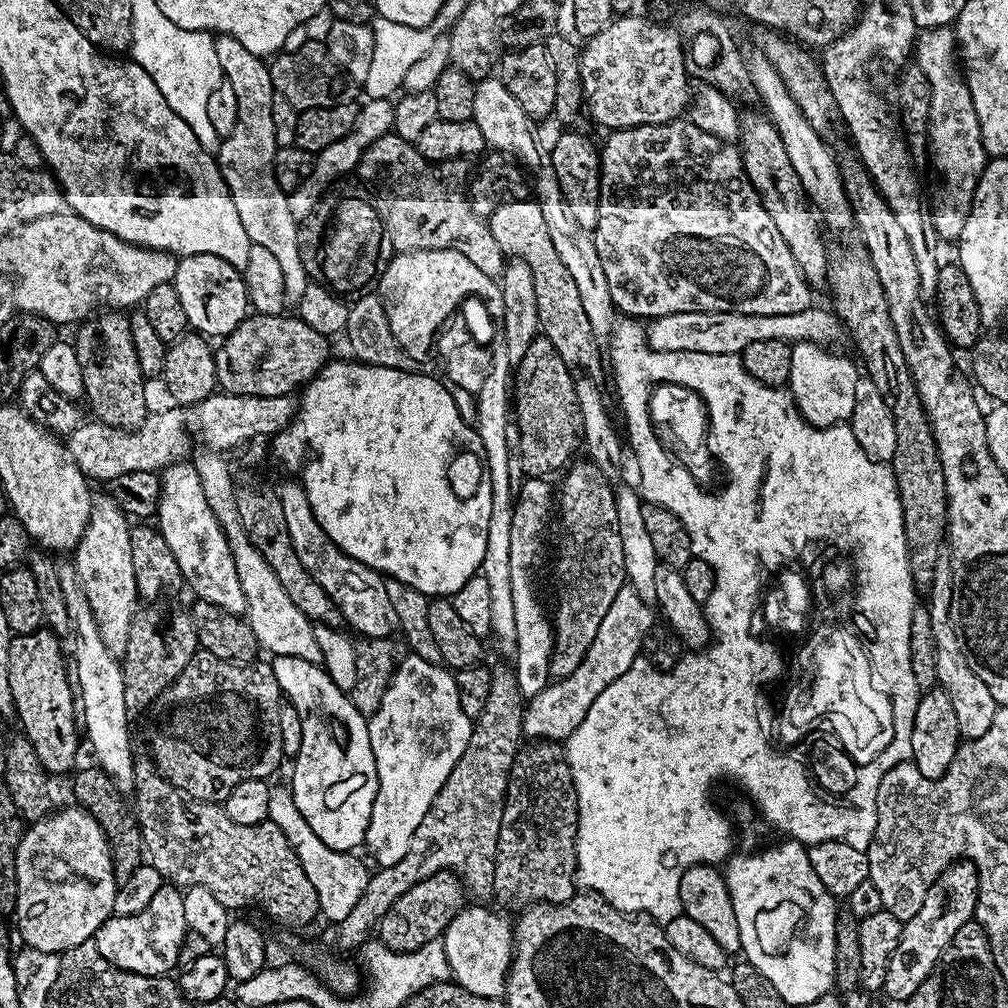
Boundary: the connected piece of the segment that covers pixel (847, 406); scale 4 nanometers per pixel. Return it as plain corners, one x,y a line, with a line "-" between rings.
810,342
792,345
790,378
786,388
792,393
800,417
807,424
813,424
815,428
829,428
851,421
854,414
854,386
858,386
861,375
857,361
853,360
835,356
827,347

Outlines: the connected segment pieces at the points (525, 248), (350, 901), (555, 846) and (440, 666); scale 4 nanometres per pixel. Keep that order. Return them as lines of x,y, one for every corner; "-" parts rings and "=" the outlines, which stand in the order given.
535,199
507,200
505,204
497,206
492,215
486,220
490,234
494,234
494,242
504,251
505,257
524,260
531,269
534,277
535,297
538,302
538,318
540,319
539,331
558,350
558,354
573,369
587,374
589,377
599,377
600,372
600,348
598,338
590,326
590,318
586,318
586,309
582,306
582,298
578,294
578,285
574,283
574,277
570,270
566,270
562,258
558,258
558,250
554,250
554,242
550,239
550,233
542,215
538,210
=
287,787
272,788
268,819
278,826
278,830
282,830
282,834
286,834
286,842
290,842
290,846
298,854
298,862
302,862
302,870
306,870
306,878
310,878
310,883
318,894
320,916
328,922
346,918
346,914
350,914
350,910
358,906
358,900
366,890
370,875
369,869
364,869
363,862
356,857
358,855
351,851
339,852
326,846
322,839
314,834
306,818
299,813
=
550,740
525,743
516,753
508,775
508,795
504,798
502,826
498,830
492,896
501,904
501,909
523,910
533,904
561,904
577,895
576,835
579,817
576,787
563,747
=
415,654
405,656
382,696
382,706
368,720
370,746
377,766
377,796
363,843
380,868
394,866
410,850
410,838
414,838
418,822
426,818
426,810
430,810
438,790
442,790
446,778
450,778
450,770
454,770
470,742
473,723
473,717
462,710
456,677
443,663
427,661

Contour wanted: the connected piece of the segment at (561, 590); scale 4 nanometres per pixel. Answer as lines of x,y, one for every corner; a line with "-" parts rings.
588,458
582,460
563,473
560,488
558,484
560,549
556,552
556,616
554,612
550,662
550,673
556,678
578,670
578,662
582,662
586,650
590,650
590,642
594,642
598,626
602,626
602,618
606,618
606,610
610,610
614,598
618,598
618,590
626,586
613,485
596,464

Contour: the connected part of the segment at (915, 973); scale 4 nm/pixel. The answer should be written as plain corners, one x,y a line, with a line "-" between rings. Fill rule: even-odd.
958,860
955,864
942,870
940,877
930,886
930,890
924,895
922,907
914,918
903,921
904,929
898,938
898,946
894,949
894,954
890,958
890,970
886,970
886,982
882,989
883,995
888,995
892,1000
907,1002
912,997
914,990
926,982
926,978
934,970
934,966
940,961
940,955
944,953
944,947
962,930
964,924
969,923
976,914
976,895
978,894
978,874
976,867
970,860

